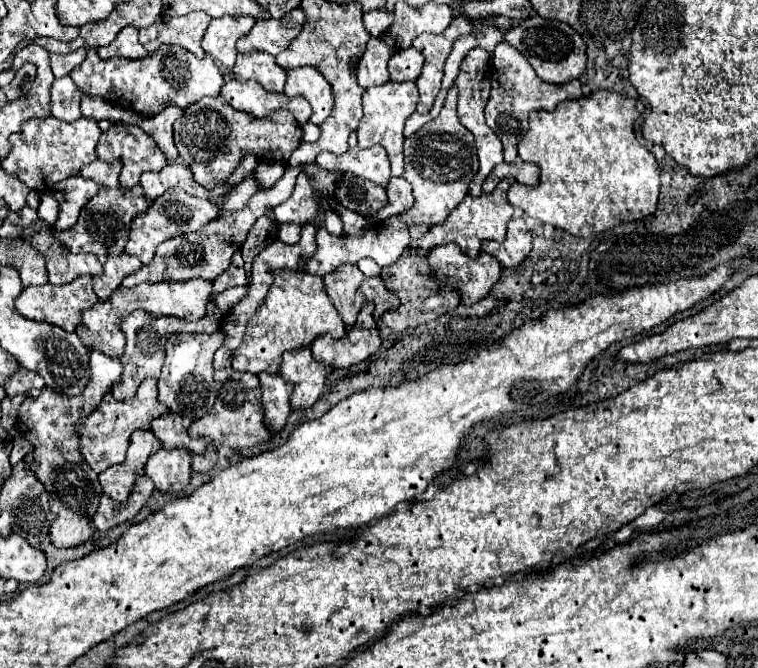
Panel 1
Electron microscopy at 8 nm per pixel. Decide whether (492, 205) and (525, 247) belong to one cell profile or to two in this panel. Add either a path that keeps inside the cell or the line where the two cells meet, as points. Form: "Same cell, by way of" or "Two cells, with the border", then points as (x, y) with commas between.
Two cells, with the border (482, 252), (482, 246), (484, 242), (502, 242), (502, 240), (505, 240), (507, 232), (507, 223), (509, 223), (509, 221), (513, 218)

